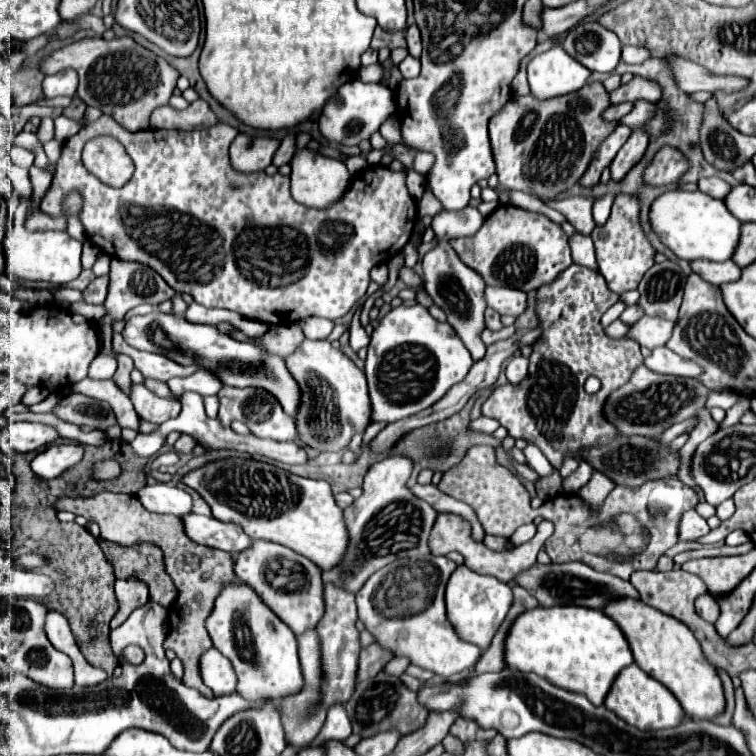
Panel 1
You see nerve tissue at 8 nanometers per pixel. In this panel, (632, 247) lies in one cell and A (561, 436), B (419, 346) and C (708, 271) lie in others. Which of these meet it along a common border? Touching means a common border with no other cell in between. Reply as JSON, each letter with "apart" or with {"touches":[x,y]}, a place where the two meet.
{"A":{"touches":[606,283]},"B":"apart","C":"apart"}

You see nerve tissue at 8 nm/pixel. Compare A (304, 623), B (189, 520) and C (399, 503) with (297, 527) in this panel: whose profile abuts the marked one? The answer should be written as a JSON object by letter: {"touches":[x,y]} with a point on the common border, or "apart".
{"A":{"touches":[291,549]},"B":{"touches":[234,524]},"C":{"touches":[346,545]}}

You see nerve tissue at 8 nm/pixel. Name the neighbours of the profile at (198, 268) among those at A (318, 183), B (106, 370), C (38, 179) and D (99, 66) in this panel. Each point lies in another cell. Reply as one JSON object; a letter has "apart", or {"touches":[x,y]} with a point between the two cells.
{"A":{"touches":[316,207]},"B":"apart","C":{"touches":[45,192]},"D":{"touches":[121,126]}}

